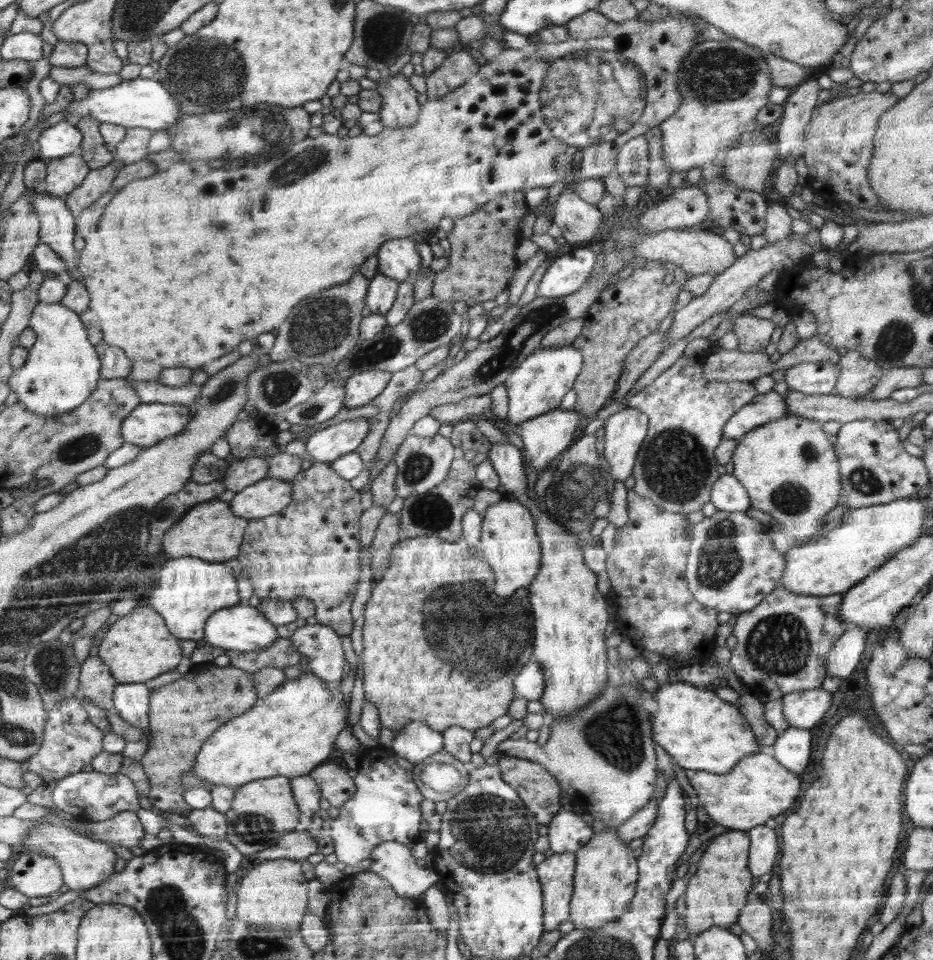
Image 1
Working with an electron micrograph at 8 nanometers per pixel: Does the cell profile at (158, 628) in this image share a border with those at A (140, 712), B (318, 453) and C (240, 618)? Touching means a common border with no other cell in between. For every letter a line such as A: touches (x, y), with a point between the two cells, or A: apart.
A: touches (131, 682)
B: apart
C: apart

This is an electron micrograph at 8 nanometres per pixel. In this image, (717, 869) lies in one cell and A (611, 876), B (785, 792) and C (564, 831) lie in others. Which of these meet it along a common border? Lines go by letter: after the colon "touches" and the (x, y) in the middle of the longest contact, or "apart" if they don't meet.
A: apart
B: touches (738, 830)
C: apart

